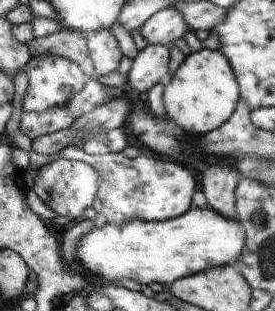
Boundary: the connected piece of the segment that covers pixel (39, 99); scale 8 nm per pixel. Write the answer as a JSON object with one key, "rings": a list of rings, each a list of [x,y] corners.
{"rings":[[[54,56],[36,57],[25,71],[28,78],[27,94],[22,100],[23,112],[53,112],[67,108],[68,104],[83,91],[86,86],[85,76],[77,64],[70,60]]]}

